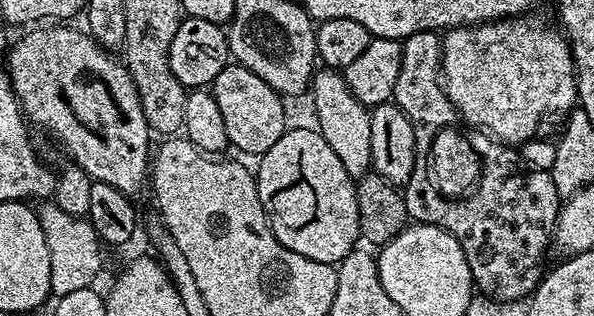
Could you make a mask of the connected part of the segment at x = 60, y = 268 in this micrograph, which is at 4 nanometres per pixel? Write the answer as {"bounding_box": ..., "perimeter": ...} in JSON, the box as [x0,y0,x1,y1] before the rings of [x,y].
{"bounding_box":[37,202,103,297],"perimeter":[[[53,202],[43,203],[37,209],[37,214],[40,226],[44,230],[44,238],[48,242],[48,258],[52,266],[51,293],[55,297],[60,297],[64,294],[73,294],[75,290],[91,287],[102,268],[101,250],[103,251],[94,225],[89,219],[66,214]]]}

